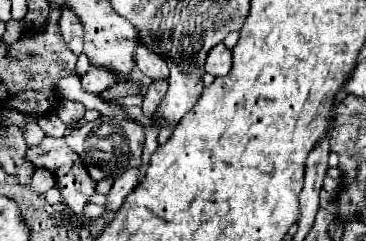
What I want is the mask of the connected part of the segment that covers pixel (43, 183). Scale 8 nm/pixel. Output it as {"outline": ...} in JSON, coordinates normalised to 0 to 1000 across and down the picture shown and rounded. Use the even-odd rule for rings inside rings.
{"outline":[[[104,693],[93,718],[93,759],[87,784],[98,801],[126,801],[131,784],[142,784],[148,768],[158,768],[158,743],[148,734],[148,710],[131,710],[126,693]]]}

